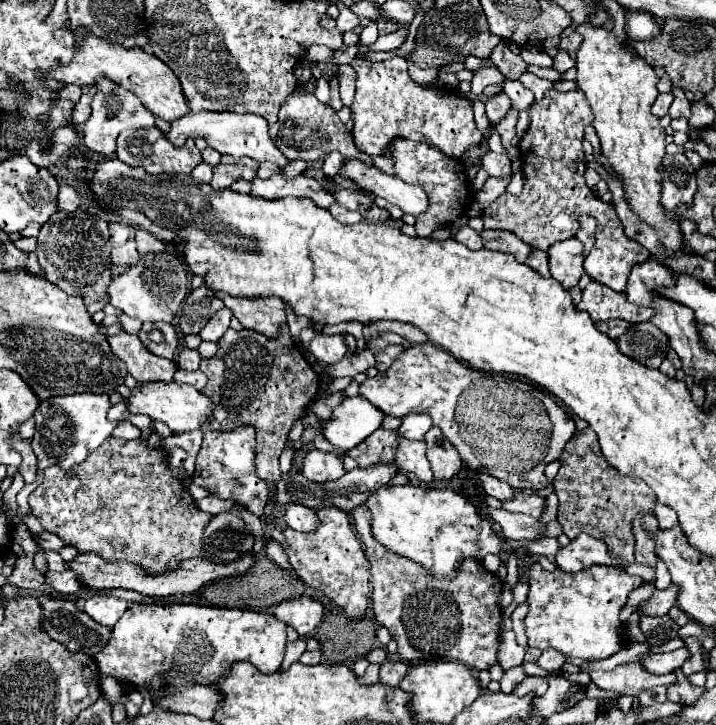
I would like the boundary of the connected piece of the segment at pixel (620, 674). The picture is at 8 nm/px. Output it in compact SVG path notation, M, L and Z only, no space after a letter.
M632 662L632 664L626 664L626 666L616 666L610 672L596 670L596 672L590 672L590 678L598 688L614 690L618 694L632 696L634 700L638 700L638 696L644 690L650 690L654 686L676 684L676 674L656 676L656 674L646 672L646 668L642 668L640 662Z

